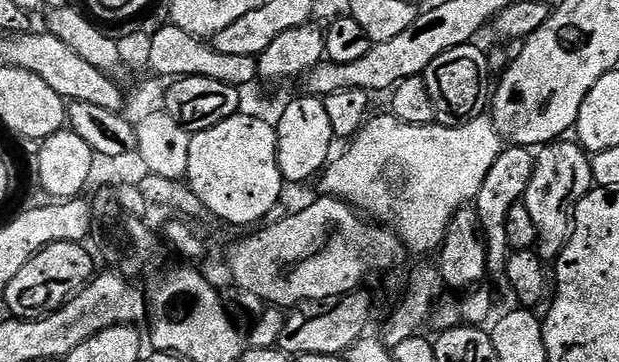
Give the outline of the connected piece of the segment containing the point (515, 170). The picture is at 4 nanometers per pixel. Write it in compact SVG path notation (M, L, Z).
M505 146L500 152L498 161L490 165L490 173L486 173L486 181L482 181L482 189L478 189L474 206L480 218L480 227L484 230L484 244L488 246L489 276L503 276L508 270L510 248L506 237L506 213L515 203L523 200L535 164L536 160L529 148Z

